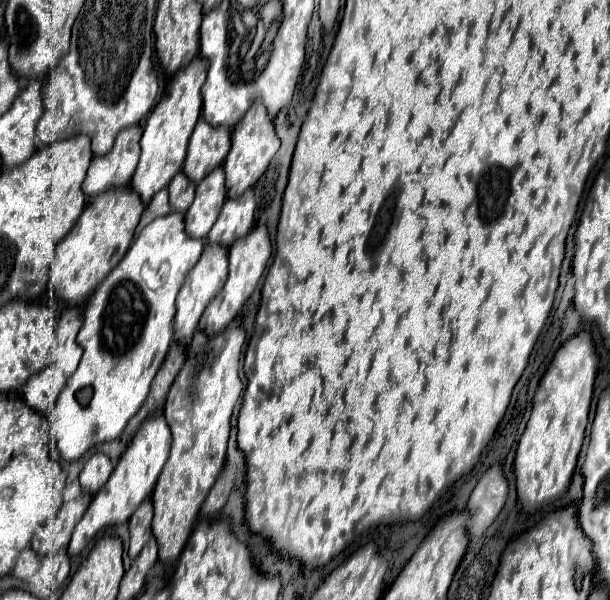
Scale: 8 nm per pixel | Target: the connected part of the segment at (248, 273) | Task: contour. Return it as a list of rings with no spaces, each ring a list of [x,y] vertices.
[[[257,225],[249,235],[237,239],[229,247],[229,277],[227,277],[225,287],[211,299],[211,303],[203,311],[201,321],[199,321],[201,331],[205,331],[209,335],[215,335],[217,331],[223,331],[227,327],[227,323],[237,317],[243,303],[249,299],[255,285],[259,283],[259,279],[261,279],[261,275],[263,275],[263,271],[267,267],[269,257],[271,257],[271,241],[269,241],[265,225]]]

